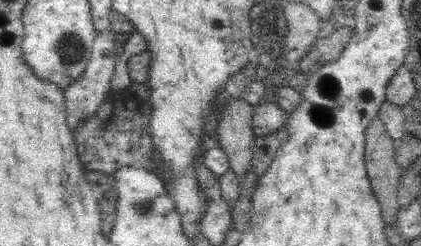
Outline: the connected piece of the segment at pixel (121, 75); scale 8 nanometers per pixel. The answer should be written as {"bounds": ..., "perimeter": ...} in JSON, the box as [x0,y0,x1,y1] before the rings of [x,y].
{"bounds":[110,30,146,92],"perimeter":[[[132,30],[128,34],[128,40],[124,44],[124,48],[120,50],[116,62],[114,62],[114,72],[110,78],[110,92],[118,92],[118,90],[128,90],[128,86],[132,84],[130,74],[128,74],[128,58],[142,54],[146,50],[146,42],[144,38],[138,34],[138,30]]]}

